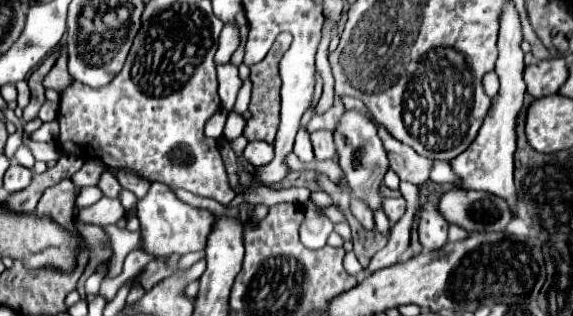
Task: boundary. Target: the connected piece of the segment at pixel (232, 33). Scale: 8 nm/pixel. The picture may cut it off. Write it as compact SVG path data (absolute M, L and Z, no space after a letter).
M233 22L231 24L225 24L225 28L223 28L221 36L219 36L219 50L215 54L215 62L217 64L229 62L231 54L239 48L239 42L241 42L241 38L239 38L237 24L233 24Z

